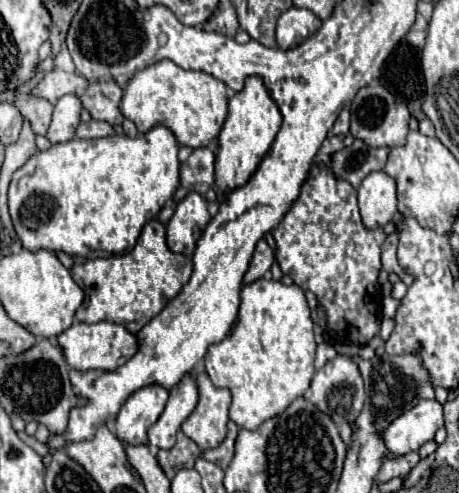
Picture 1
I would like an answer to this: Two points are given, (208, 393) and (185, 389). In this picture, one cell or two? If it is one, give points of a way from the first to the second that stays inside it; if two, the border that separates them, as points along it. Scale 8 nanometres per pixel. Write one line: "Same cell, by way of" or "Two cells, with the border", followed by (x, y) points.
Two cells, with the border (180, 430), (181, 425), (193, 413), (199, 402), (199, 390), (196, 379), (193, 377), (193, 372)

